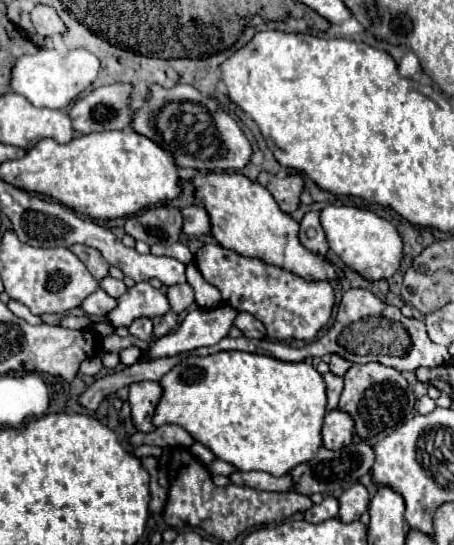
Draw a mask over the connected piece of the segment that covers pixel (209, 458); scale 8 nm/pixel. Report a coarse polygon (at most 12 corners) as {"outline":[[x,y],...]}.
{"outline":[[201,443],[189,449],[206,466],[214,454]]}

